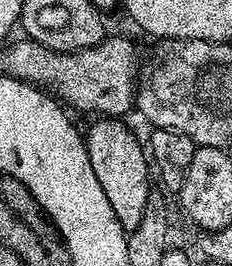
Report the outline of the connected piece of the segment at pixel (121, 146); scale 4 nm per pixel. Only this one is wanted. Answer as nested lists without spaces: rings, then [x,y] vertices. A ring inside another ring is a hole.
[[[98,119],[95,122],[90,129],[90,134],[87,132],[84,137],[88,159],[92,163],[92,171],[96,171],[96,179],[100,182],[100,187],[104,187],[104,195],[108,195],[108,203],[112,203],[112,211],[116,211],[116,219],[120,219],[120,227],[127,231],[136,230],[140,227],[140,219],[144,219],[146,206],[152,200],[152,194],[150,194],[151,162],[145,152],[142,154],[143,142],[141,145],[137,135],[128,126],[122,125],[126,123],[118,119]]]

